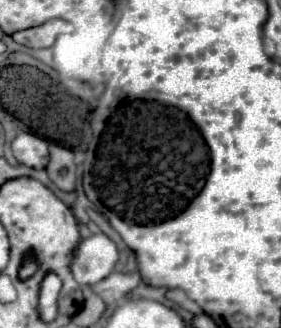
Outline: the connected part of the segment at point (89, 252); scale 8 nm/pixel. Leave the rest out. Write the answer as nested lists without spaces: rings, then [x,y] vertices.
[[[93,234],[77,246],[71,270],[81,286],[93,286],[113,272],[117,260],[117,246],[105,234]]]

